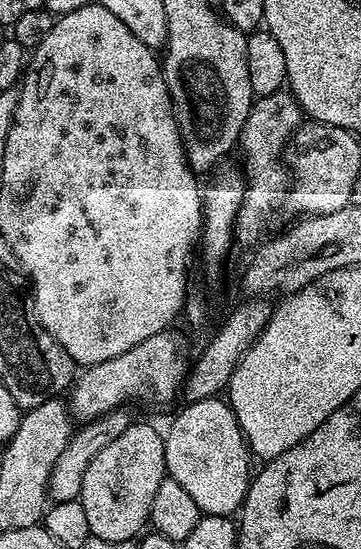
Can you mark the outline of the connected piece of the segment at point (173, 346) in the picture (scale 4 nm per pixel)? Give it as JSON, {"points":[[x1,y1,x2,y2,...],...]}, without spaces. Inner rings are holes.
{"points":[[165,331,158,335,150,335,138,347,118,355,114,359,106,359,106,363,87,366,84,373,75,378,70,386,70,392,66,397,66,404,70,410,71,416,77,422,87,423,96,421,100,417,106,416,111,409,118,409,127,406,127,401,132,401,135,397,140,397,144,405,168,405,177,396,182,393,182,382,187,378,190,372,190,357,188,361,188,341,182,334,172,334,172,331]]}

